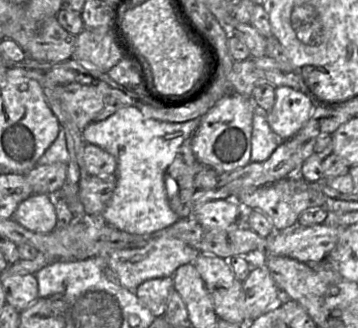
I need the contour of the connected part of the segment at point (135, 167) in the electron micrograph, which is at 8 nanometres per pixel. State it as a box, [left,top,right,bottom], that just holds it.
[82,106,200,235]

